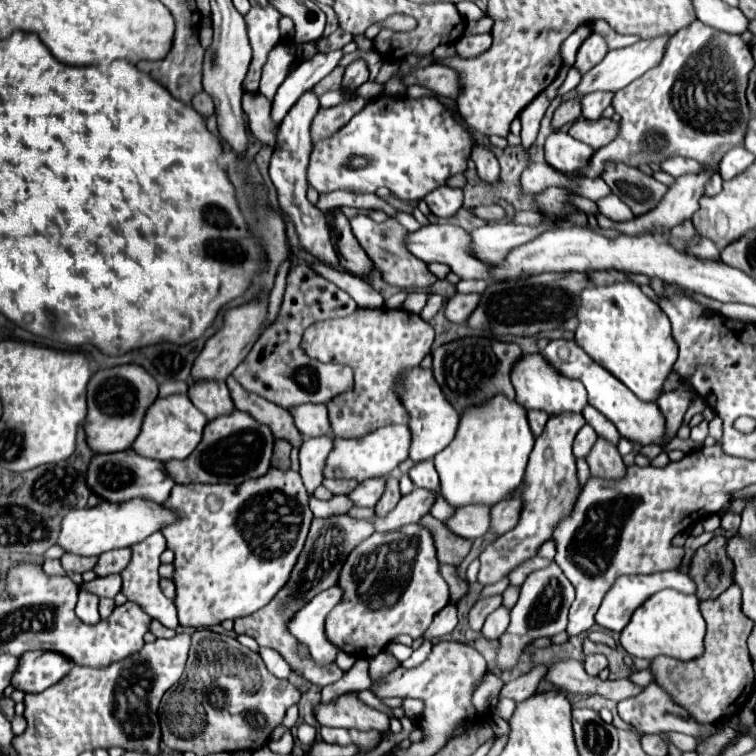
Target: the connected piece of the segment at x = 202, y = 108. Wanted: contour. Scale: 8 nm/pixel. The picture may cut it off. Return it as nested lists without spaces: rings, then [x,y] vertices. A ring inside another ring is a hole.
[[[200,92],[192,98],[192,108],[202,116],[212,116],[214,114],[214,102],[210,100],[210,96],[206,92]]]

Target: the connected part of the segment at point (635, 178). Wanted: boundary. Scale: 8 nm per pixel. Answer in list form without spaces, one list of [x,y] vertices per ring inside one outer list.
[[[606,164],[602,180],[624,204],[632,208],[634,216],[652,210],[658,200],[662,200],[662,196],[668,192],[668,186],[626,164]]]

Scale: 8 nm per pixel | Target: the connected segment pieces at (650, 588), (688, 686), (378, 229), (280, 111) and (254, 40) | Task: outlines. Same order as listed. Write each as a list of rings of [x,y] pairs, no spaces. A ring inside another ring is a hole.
[[[678,570],[658,572],[658,574],[648,574],[648,576],[620,576],[614,582],[614,586],[610,588],[610,592],[606,592],[606,596],[602,600],[602,606],[598,608],[598,614],[596,614],[596,624],[600,624],[602,628],[620,632],[630,622],[630,616],[638,608],[638,604],[642,604],[642,600],[646,600],[646,596],[652,596],[654,592],[660,592],[662,588],[674,588],[678,592],[696,594],[694,580],[690,580],[690,576],[684,576]]]
[[[736,584],[722,592],[718,598],[700,602],[700,612],[708,624],[706,652],[690,662],[660,656],[652,660],[650,668],[656,674],[658,686],[662,686],[676,704],[686,708],[698,722],[714,724],[722,718],[738,714],[742,702],[754,688],[754,670],[746,644],[754,622],[740,610],[740,590]]]
[[[360,214],[356,218],[350,220],[352,224],[352,232],[358,240],[358,244],[364,248],[364,252],[368,254],[368,258],[372,260],[374,264],[374,270],[380,272],[382,280],[390,286],[396,286],[396,288],[402,288],[402,290],[424,290],[424,288],[430,288],[438,278],[428,270],[428,264],[418,260],[414,254],[408,252],[404,240],[408,236],[408,230],[394,220],[392,224],[392,218],[388,218],[386,222],[382,224],[376,224],[374,220],[370,220],[368,216]]]
[[[334,50],[334,52],[316,54],[312,60],[300,62],[294,68],[294,72],[290,72],[286,76],[286,80],[280,84],[280,88],[274,96],[274,106],[272,106],[274,122],[282,122],[286,112],[300,98],[300,94],[304,94],[306,90],[316,86],[324,76],[328,76],[338,66],[342,56],[344,56],[342,50]]]
[[[274,6],[266,8],[250,8],[250,12],[244,16],[246,20],[246,32],[248,40],[252,46],[252,64],[250,70],[244,78],[244,90],[246,92],[256,92],[262,66],[268,58],[268,52],[282,40],[280,30],[278,30],[278,20],[280,14]]]

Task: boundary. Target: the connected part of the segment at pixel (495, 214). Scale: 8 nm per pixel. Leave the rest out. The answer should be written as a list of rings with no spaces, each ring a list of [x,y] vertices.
[[[476,206],[476,208],[470,208],[470,214],[474,214],[476,218],[482,218],[486,222],[500,222],[506,218],[506,212],[502,206]]]

